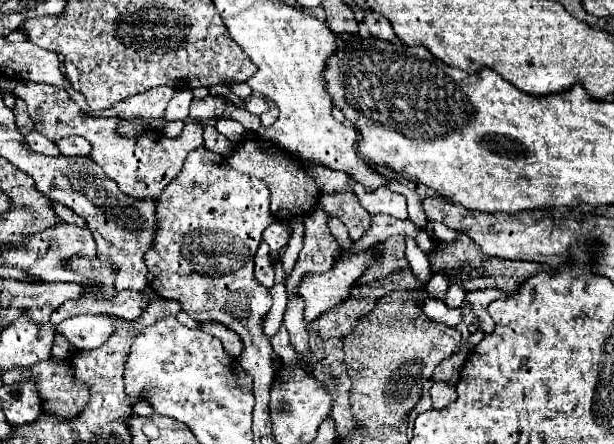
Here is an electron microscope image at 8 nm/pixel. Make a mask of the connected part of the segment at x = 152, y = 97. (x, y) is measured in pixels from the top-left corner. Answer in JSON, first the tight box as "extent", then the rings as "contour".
{"extent":[66,86,175,118],"contour":[[[168,86],[153,88],[151,92],[137,94],[129,100],[123,100],[115,104],[113,108],[103,111],[92,110],[86,102],[86,98],[80,92],[69,88],[66,90],[69,96],[78,105],[80,110],[92,117],[117,117],[117,118],[159,118],[175,90]]]}

